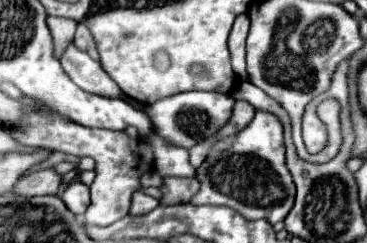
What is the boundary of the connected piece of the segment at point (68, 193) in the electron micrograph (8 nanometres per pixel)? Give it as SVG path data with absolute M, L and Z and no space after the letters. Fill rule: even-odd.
M70 181L66 185L66 189L62 191L60 199L66 203L66 207L76 213L76 215L84 215L84 211L88 209L90 205L90 191L88 187L82 183L82 181Z

